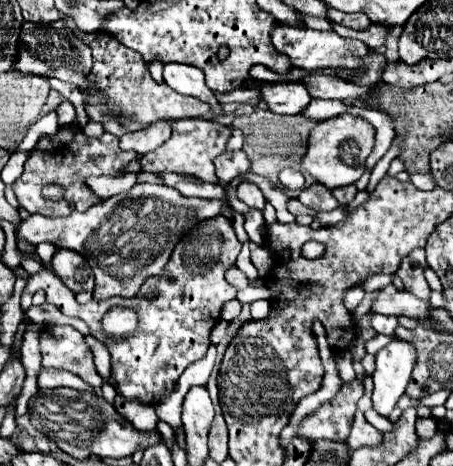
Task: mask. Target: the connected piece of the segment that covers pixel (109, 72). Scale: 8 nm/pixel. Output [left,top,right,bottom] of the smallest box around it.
[81,31,215,125]

